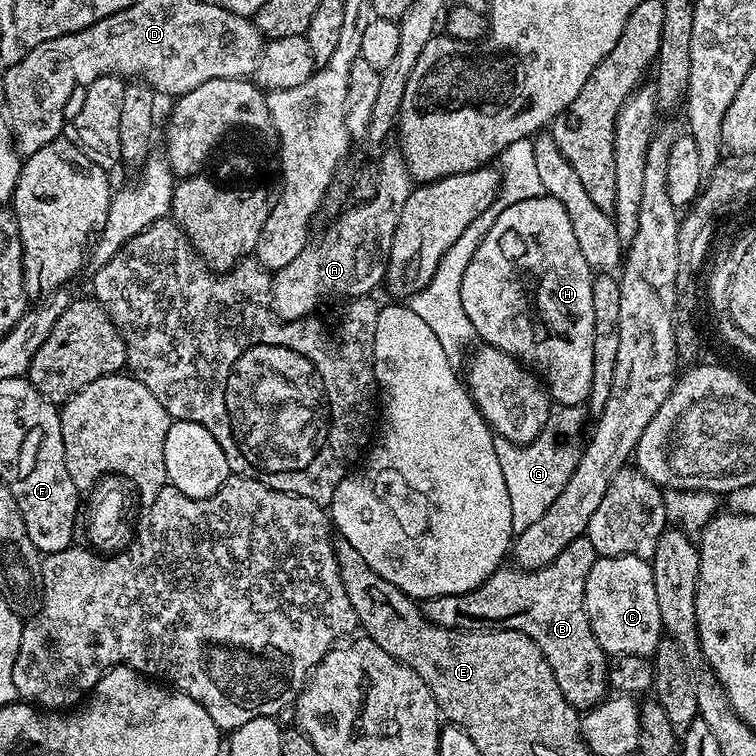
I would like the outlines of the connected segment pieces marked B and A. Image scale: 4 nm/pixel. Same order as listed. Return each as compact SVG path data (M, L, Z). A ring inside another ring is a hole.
M587 534L574 538L554 562L541 568L525 570L519 566L501 566L497 568L486 582L482 582L474 590L466 594L442 594L423 601L424 617L434 626L442 626L446 630L460 628L463 632L478 632L490 628L505 628L526 634L542 650L546 662L550 662L550 670L554 670L554 678L558 678L558 686L570 702L578 710L593 708L609 695L608 666L609 657L598 646L594 638L594 630L590 630L588 615L584 609L584 595L586 594L586 574L590 574L590 566L594 566L597 559L594 542L590 542Z
M392 150L378 160L380 173L378 174L378 190L376 196L363 201L359 206L352 206L348 213L325 234L321 240L313 239L288 265L275 269L272 276L272 310L287 322L290 320L302 320L316 308L319 300L327 296L344 296L343 298L355 298L375 293L375 288L381 287L386 276L385 261L392 245L391 234L398 226L398 218L402 218L402 206L406 206L406 198L410 198L414 187L414 181L404 161L404 156L399 150ZM384 231L384 236L376 237L376 232Z

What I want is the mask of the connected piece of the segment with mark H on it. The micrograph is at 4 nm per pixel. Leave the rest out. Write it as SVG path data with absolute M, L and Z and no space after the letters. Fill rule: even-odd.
M550 195L538 198L526 198L526 202L514 202L490 226L486 238L474 250L474 258L470 258L470 266L466 266L466 274L462 274L462 310L466 310L466 318L470 318L473 333L480 336L489 348L497 348L519 360L527 366L542 381L548 390L549 397L556 404L583 405L590 394L590 378L594 374L594 290L592 289L593 270L578 247L578 238L574 235L574 226L570 226L570 214L566 214L566 206Z

